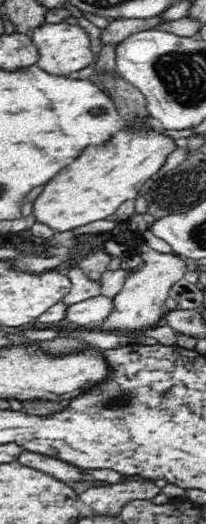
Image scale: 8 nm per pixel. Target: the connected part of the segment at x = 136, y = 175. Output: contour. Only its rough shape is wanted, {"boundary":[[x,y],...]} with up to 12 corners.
{"boundary":[[120,131],[46,183],[32,214],[54,232],[114,215],[174,140]]}

